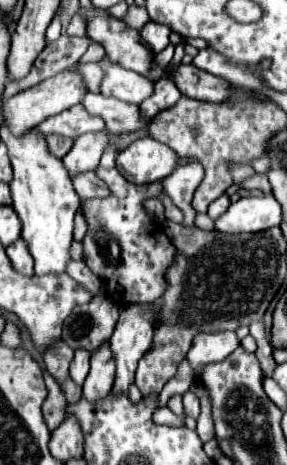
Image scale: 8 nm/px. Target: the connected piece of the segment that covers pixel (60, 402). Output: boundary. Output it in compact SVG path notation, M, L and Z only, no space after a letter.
M48 372L44 374L44 382L46 382L46 388L48 388L48 398L42 404L42 414L44 414L46 426L50 428L50 432L54 432L64 420L62 410L66 406L66 398L64 398L64 392L60 390L60 386L56 384L56 380Z

